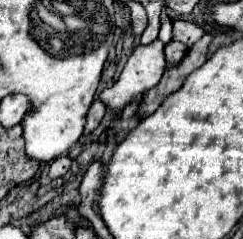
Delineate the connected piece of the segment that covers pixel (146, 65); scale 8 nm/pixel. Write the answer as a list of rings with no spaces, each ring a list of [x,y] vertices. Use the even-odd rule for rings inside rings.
[[[156,40],[150,46],[138,46],[131,53],[119,79],[111,88],[102,91],[99,98],[113,110],[114,122],[136,94],[154,88],[164,72],[164,44]]]

